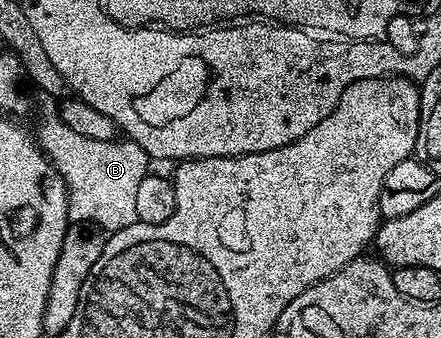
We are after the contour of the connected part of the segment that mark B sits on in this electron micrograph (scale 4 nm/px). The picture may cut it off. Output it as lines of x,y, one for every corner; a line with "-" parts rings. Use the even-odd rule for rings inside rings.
43,99
39,105
39,122
33,128
33,136
39,143
44,155
49,158
51,165
59,172
65,187
67,188
67,220
71,223
86,223
97,225
104,231
124,229
137,222
137,186
141,179
148,176
149,158
147,152
135,141
116,139
102,141
101,139
88,139
86,135
80,135
73,131
59,118
59,110
56,102
51,99

